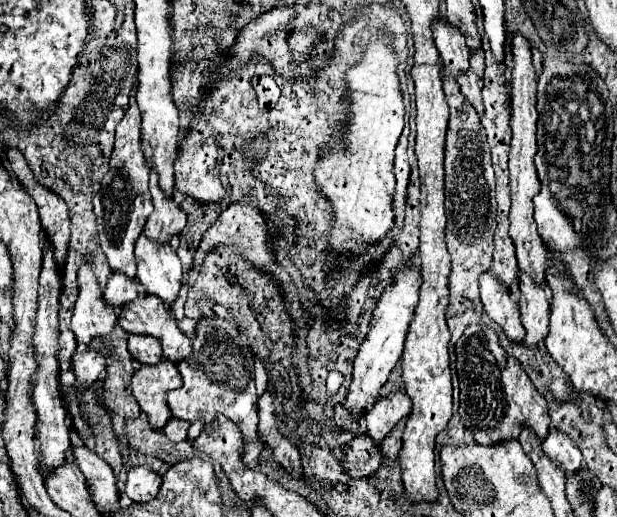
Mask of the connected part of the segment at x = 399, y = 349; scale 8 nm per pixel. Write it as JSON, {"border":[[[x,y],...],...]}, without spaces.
{"border":[[[409,265],[409,269],[401,269],[393,275],[393,285],[389,285],[371,319],[371,331],[367,333],[367,339],[361,343],[359,353],[355,357],[353,365],[353,381],[345,399],[345,409],[351,413],[351,417],[361,417],[369,411],[373,403],[381,399],[381,387],[387,383],[391,369],[397,365],[401,353],[403,353],[403,343],[407,335],[407,327],[411,323],[411,311],[415,309],[415,299],[419,291],[419,271],[415,271],[415,265]]]}

